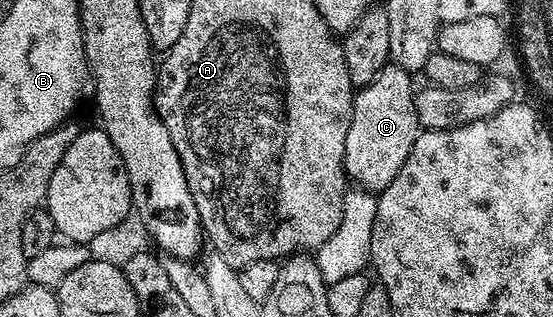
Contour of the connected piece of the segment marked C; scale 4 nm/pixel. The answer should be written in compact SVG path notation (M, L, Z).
M384 67L366 87L353 96L351 125L345 142L345 174L358 188L379 193L395 181L423 128L415 113L414 76L402 67Z

